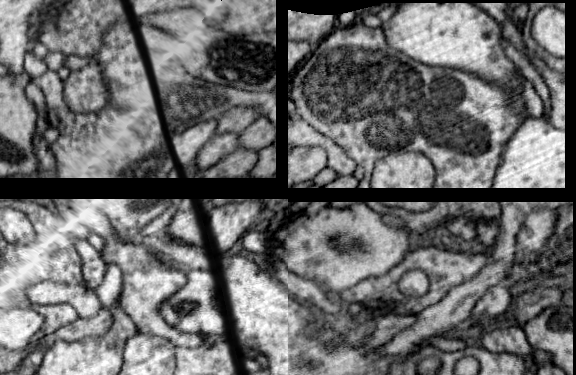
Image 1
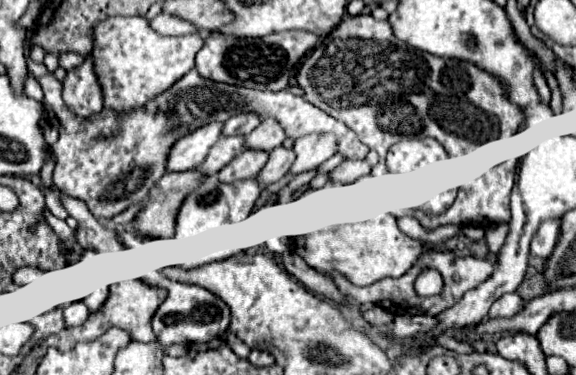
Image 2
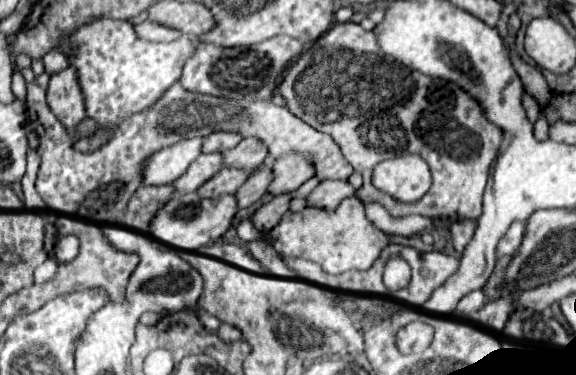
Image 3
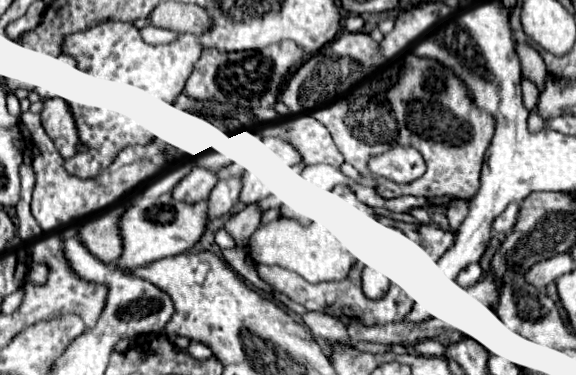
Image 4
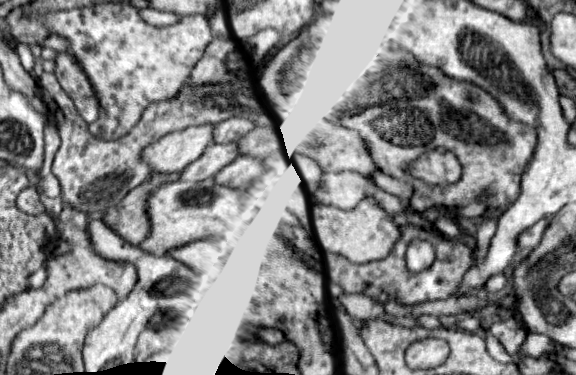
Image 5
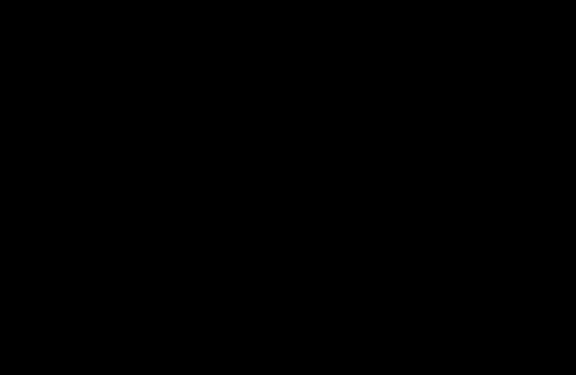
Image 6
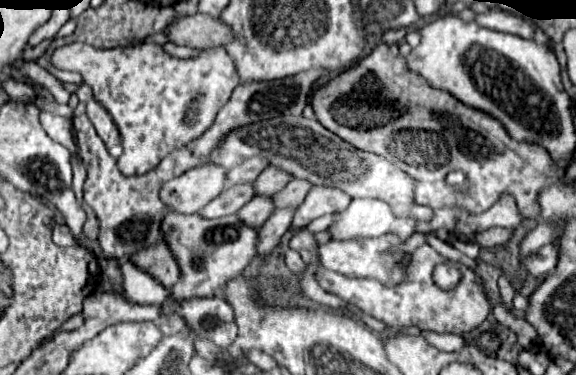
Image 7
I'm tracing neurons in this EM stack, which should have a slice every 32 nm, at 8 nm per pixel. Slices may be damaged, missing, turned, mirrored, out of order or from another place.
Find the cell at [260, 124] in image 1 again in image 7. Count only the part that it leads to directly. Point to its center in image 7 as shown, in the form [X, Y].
[272, 181]

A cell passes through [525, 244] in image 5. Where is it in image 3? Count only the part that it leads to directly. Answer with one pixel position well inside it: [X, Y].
[510, 245]

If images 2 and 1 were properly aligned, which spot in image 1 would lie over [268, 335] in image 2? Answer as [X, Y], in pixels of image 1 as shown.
[249, 340]

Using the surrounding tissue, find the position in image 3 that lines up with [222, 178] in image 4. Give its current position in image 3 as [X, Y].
[247, 178]

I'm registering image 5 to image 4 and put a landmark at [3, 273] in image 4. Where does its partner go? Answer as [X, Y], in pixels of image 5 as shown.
[30, 250]

